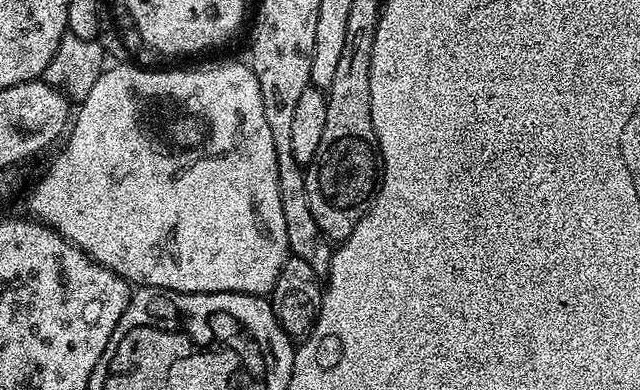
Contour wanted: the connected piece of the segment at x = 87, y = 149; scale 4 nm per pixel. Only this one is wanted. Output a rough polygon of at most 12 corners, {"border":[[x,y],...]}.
{"border":[[247,63],[104,68],[29,213],[136,286],[271,293]]}

